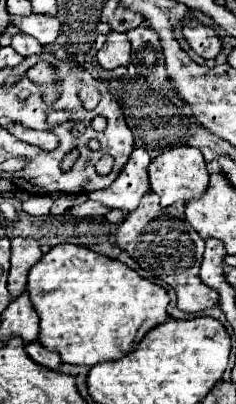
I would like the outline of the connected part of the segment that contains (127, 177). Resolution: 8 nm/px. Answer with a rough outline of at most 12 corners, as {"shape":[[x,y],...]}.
{"shape":[[136,147],[108,189],[84,195],[130,213],[150,191],[148,151]]}

